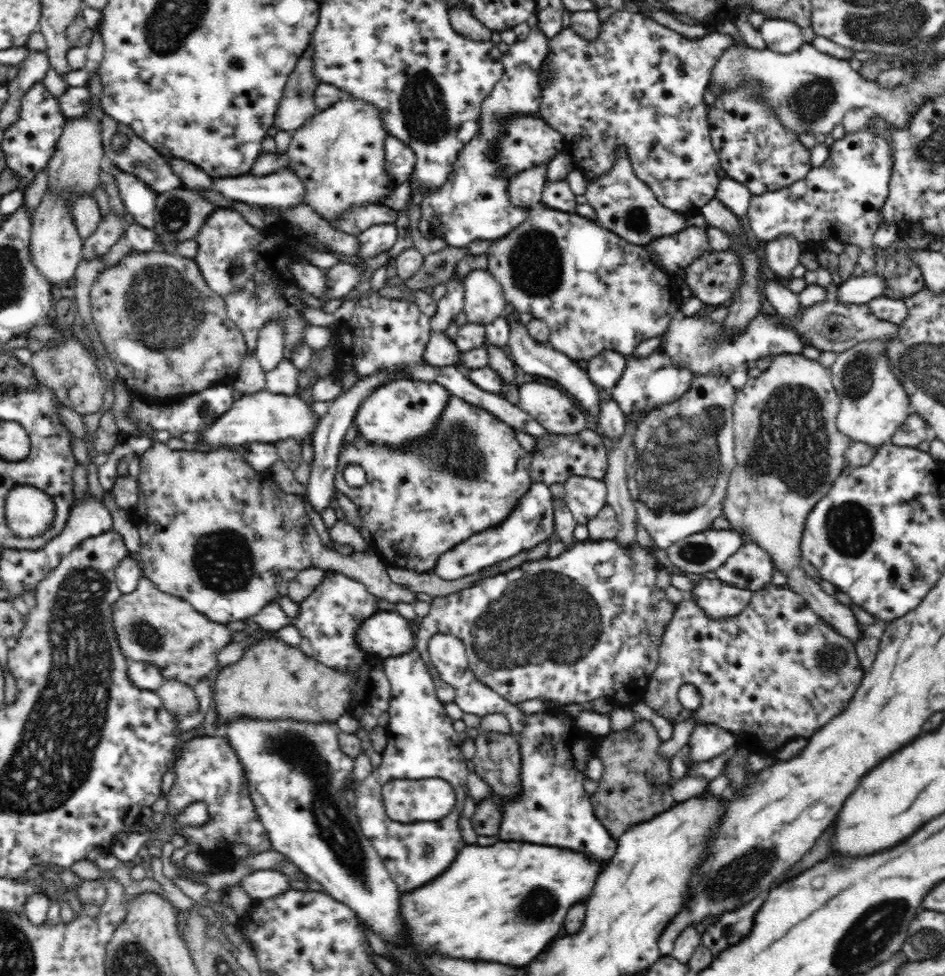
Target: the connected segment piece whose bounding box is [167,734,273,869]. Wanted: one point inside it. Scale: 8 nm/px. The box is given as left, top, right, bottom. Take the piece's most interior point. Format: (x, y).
(206, 769)

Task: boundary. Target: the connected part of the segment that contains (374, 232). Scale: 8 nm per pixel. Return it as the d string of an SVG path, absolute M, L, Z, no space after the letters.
M394 222L374 224L356 236L359 242L359 258L372 258L386 252L398 240L398 230Z

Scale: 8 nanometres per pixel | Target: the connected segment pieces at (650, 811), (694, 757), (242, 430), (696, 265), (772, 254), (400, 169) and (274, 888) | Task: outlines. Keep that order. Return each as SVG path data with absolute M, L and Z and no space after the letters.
M646 719L601 738L596 756L602 761L604 770L597 791L590 795L590 802L594 815L612 839L617 840L633 825L653 820L675 805L671 793L670 760L659 756L662 743L654 725Z
M700 724L696 725L686 743L690 755L685 758L685 764L696 764L729 753L736 746L737 738L729 730L715 724Z
M265 388L254 393L244 393L239 400L223 416L216 419L212 424L206 425L197 434L201 436L201 442L210 446L244 445L248 443L263 442L276 444L278 441L294 438L303 441L313 434L320 418L312 411L311 404L304 402L303 395L275 394Z
M736 246L698 256L685 271L685 282L692 296L706 305L724 306L741 285L742 269Z
M780 236L765 244L765 268L775 274L779 280L786 282L793 278L792 270L799 263L800 242L793 236Z
M394 136L384 142L384 156L386 159L386 172L396 183L408 181L416 164L414 151Z
M257 870L245 876L240 886L252 899L276 898L291 890L289 878L280 871Z

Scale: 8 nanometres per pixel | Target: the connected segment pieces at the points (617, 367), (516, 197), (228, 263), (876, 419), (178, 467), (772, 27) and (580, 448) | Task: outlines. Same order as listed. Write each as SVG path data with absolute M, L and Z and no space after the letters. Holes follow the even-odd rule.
M604 351L583 364L590 381L598 388L610 389L621 380L627 357L614 351Z
M547 165L534 166L510 178L508 195L511 204L518 208L529 206L530 209L540 205Z
M220 208L212 211L212 214L203 222L202 228L200 228L194 239L197 242L197 253L193 259L197 262L201 275L205 278L207 285L226 301L228 316L237 324L237 327L245 337L248 354L255 354L260 329L272 319L278 319L280 323L284 323L284 328L282 329L285 330L285 348L292 350L296 344L306 344L304 328L311 324L302 319L300 311L303 307L308 307L308 305L304 299L300 298L300 294L304 293L304 290L291 275L289 266L294 261L300 261L300 263L310 262L300 256L292 244L300 244L306 248L311 247L316 251L328 252L330 248L326 244L318 242L311 234L287 221L284 222L284 225L276 223L269 226L268 234L264 234L264 231L260 231L255 226L252 226L242 213L234 209ZM321 245L325 245L328 250L323 250ZM232 266L241 266L243 268L242 272L232 275Z
M863 341L848 351L838 353L831 367L832 383L840 398L840 412L836 419L838 430L853 442L865 442L881 447L914 413L906 389L898 383L886 356L888 341Z
M152 441L150 448L141 456L139 460L140 474L138 474L138 487L140 492L141 509L145 510L146 526L138 526L141 547L136 555L139 561L139 567L143 572L143 576L149 578L158 590L177 596L186 602L189 602L194 610L205 615L214 623L226 625L234 621L246 621L252 619L266 604L278 601L282 596L288 595L289 583L292 582L302 570L310 568L320 568L324 570L333 570L334 572L342 572L346 576L365 584L367 591L378 598L392 602L394 605L398 602L406 602L406 604L414 604L416 602L416 593L407 589L404 585L392 582L387 573L387 566L379 558L376 549L373 546L366 548L363 552L352 552L350 556L344 556L335 550L328 549L320 540L320 535L315 531L310 519L305 513L305 506L301 496L296 494L287 494L279 488L278 484L270 478L267 472L257 472L253 470L246 459L242 457L240 451L232 451L228 449L215 449L214 451L194 451L192 448L184 450L172 450L160 441Z
M766 19L759 32L766 43L766 48L780 54L794 52L805 43L803 29L789 20Z
M584 429L579 433L547 435L535 438L535 449L531 452L530 481L544 483L546 487L552 484L564 484L571 477L590 477L590 479L605 480L608 469L608 452L602 436L592 429Z

